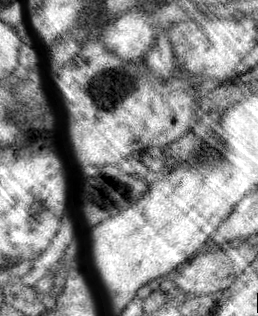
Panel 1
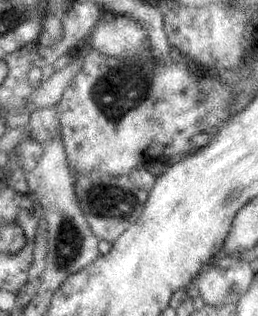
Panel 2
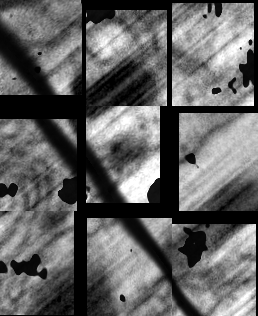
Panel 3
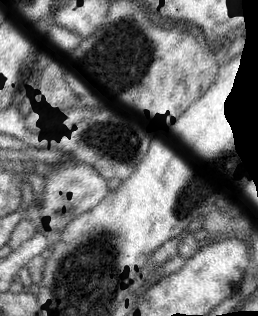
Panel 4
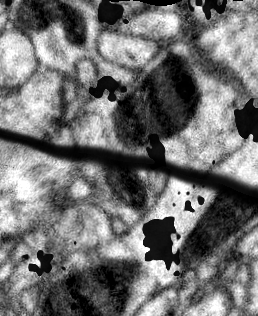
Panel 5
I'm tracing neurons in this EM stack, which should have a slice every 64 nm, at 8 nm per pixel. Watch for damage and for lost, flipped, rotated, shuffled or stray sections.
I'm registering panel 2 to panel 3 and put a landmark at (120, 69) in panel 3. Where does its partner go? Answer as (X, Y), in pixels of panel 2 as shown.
(126, 58)

